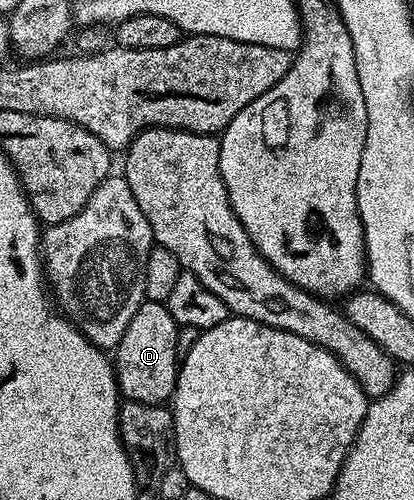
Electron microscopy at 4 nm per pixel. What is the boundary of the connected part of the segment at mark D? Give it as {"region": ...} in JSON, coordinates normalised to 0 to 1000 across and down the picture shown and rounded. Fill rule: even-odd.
{"region":[[[353,600],[319,628],[300,676],[290,676],[271,726],[285,750],[285,780],[304,800],[350,808],[401,808],[420,790],[430,762],[435,716],[425,708],[425,668],[432,648],[420,642],[399,606]]]}

